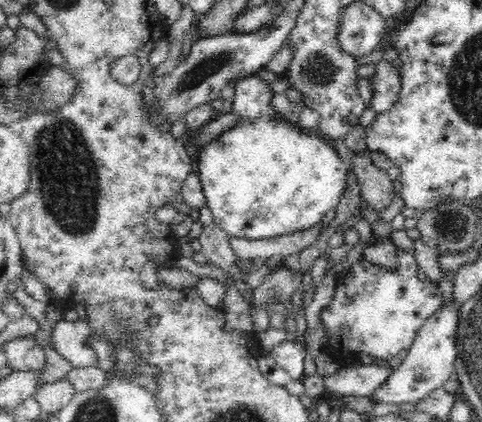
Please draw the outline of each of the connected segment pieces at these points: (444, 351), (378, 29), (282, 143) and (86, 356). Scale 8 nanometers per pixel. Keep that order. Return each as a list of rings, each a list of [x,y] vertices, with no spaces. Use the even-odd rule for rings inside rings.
[[[452,300],[424,322],[406,359],[402,361],[398,369],[393,370],[384,385],[370,396],[370,400],[378,401],[378,404],[416,404],[422,398],[428,397],[428,394],[439,390],[448,382],[448,379],[455,377],[455,364],[458,362],[456,331],[459,308],[460,306],[455,304],[455,300]]]
[[[354,2],[340,14],[337,39],[344,52],[352,56],[364,56],[380,49],[389,36],[386,19],[370,5]]]
[[[255,74],[236,81],[231,113],[239,116],[241,121],[238,121],[234,126],[225,130],[216,141],[204,145],[202,152],[200,152],[198,156],[198,174],[200,175],[206,205],[212,211],[214,217],[213,223],[222,230],[225,230],[231,237],[258,240],[292,234],[300,230],[308,230],[308,228],[312,228],[312,226],[321,223],[322,217],[325,218],[328,210],[332,210],[332,208],[336,209],[346,188],[349,175],[348,167],[346,167],[345,162],[335,150],[335,147],[331,146],[327,140],[323,140],[322,137],[318,137],[316,133],[312,133],[312,131],[308,131],[308,129],[296,128],[292,123],[288,123],[286,119],[282,119],[282,117],[278,115],[279,112],[276,112],[270,103],[272,102],[273,93],[268,83],[268,81],[262,80],[262,78],[257,77]]]
[[[88,320],[58,321],[52,327],[50,340],[46,339],[50,347],[66,358],[73,368],[88,368],[98,365],[96,352],[92,349],[88,339],[92,334],[92,327]]]

